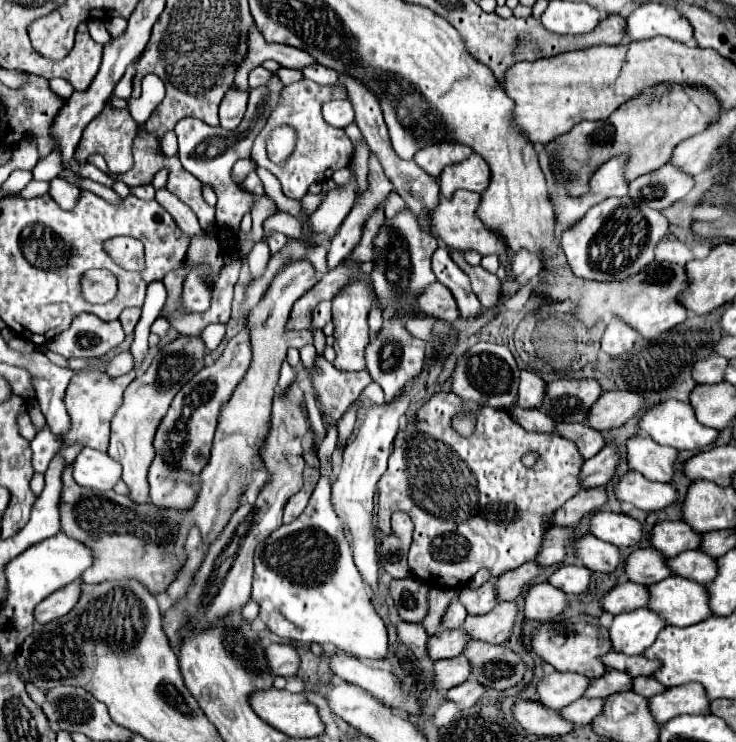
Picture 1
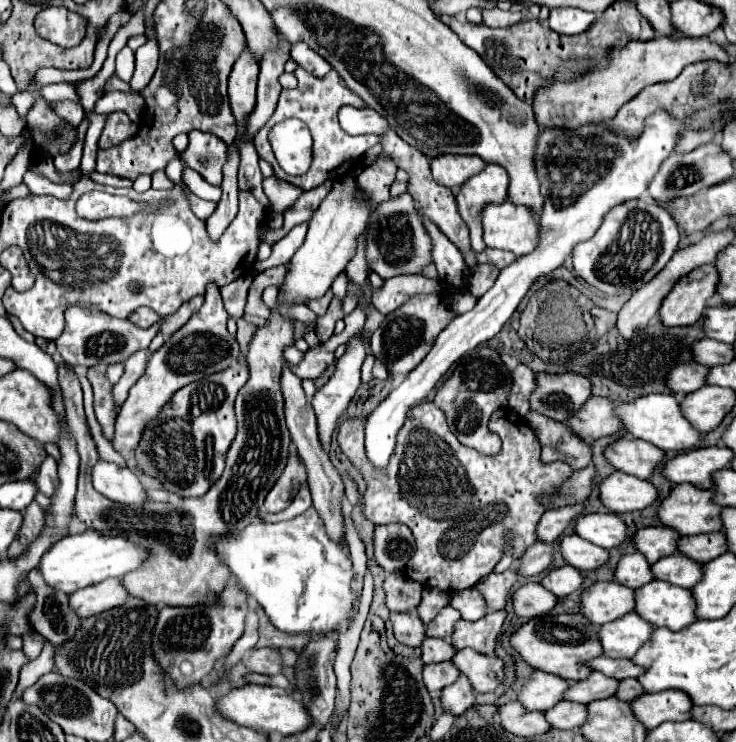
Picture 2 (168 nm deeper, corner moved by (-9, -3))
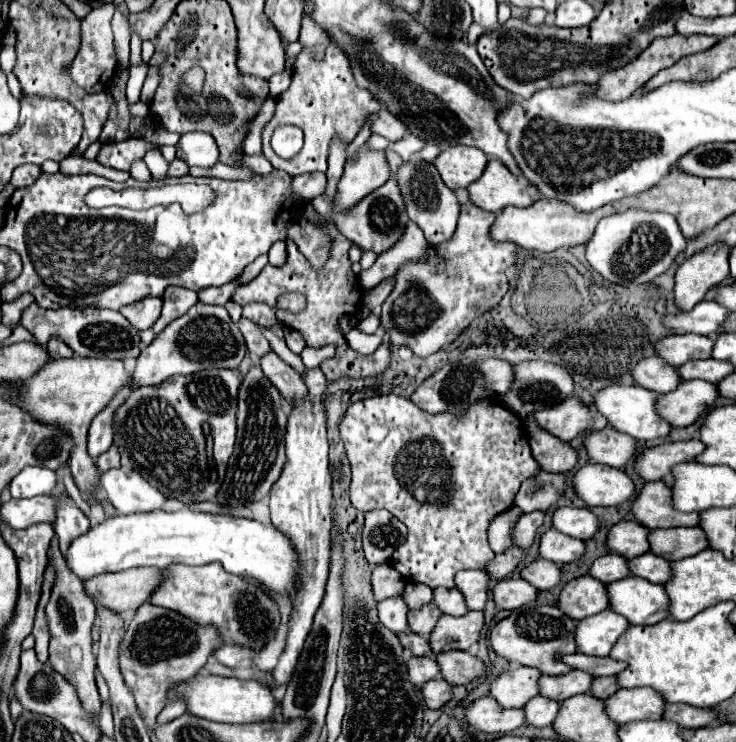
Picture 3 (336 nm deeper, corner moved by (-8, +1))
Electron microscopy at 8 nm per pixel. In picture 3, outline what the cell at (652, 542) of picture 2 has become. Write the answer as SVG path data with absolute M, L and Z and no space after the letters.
M617 522L607 532L607 546L611 552L623 558L635 558L649 552L647 544L647 528L637 522Z

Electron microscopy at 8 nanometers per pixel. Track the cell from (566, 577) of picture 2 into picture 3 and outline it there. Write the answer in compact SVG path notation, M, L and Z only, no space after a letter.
M537 558L521 568L521 578L527 580L537 590L551 590L559 582L561 570L557 564L547 562L543 558Z

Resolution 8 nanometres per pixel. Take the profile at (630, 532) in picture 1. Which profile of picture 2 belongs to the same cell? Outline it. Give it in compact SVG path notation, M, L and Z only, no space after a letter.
M586 514L576 520L576 534L602 548L616 548L628 538L628 526L614 514Z

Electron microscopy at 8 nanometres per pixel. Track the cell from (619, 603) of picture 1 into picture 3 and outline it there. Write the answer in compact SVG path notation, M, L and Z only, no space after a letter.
M591 576L573 578L561 588L557 606L565 616L571 616L573 620L593 616L607 608L605 584L591 580Z

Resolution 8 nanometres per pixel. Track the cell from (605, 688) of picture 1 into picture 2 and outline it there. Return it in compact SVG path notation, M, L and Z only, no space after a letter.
M592 672L592 676L588 676L588 680L582 680L582 682L576 682L574 686L570 686L568 692L564 694L564 700L590 704L592 700L602 700L602 698L614 696L618 690L618 684L620 682L616 678L610 678L602 672Z

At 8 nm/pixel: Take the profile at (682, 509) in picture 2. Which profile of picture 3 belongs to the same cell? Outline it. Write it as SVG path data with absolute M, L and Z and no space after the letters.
M647 482L633 500L631 512L635 520L649 530L699 524L697 512L685 514L671 508L671 490L663 482Z

